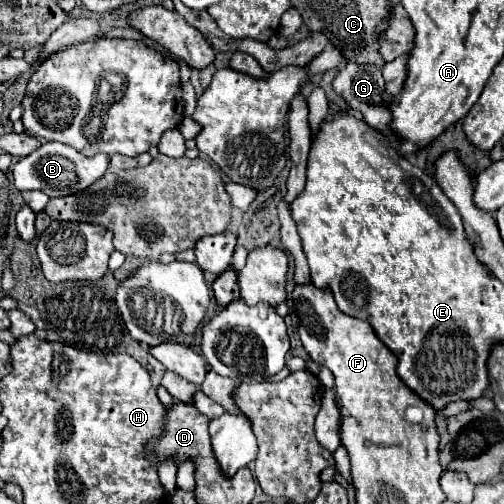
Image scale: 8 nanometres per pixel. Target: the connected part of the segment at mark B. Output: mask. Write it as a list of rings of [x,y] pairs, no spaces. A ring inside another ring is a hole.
[[[44,143],[42,147],[38,147],[34,153],[20,159],[12,167],[14,185],[20,191],[24,191],[24,189],[40,189],[48,197],[66,197],[66,195],[72,195],[72,193],[78,193],[78,191],[90,187],[94,181],[104,177],[106,169],[108,169],[108,163],[110,163],[110,157],[104,155],[104,153],[98,153],[94,157],[86,157],[86,155],[78,153],[76,149],[72,149],[68,145]]]

